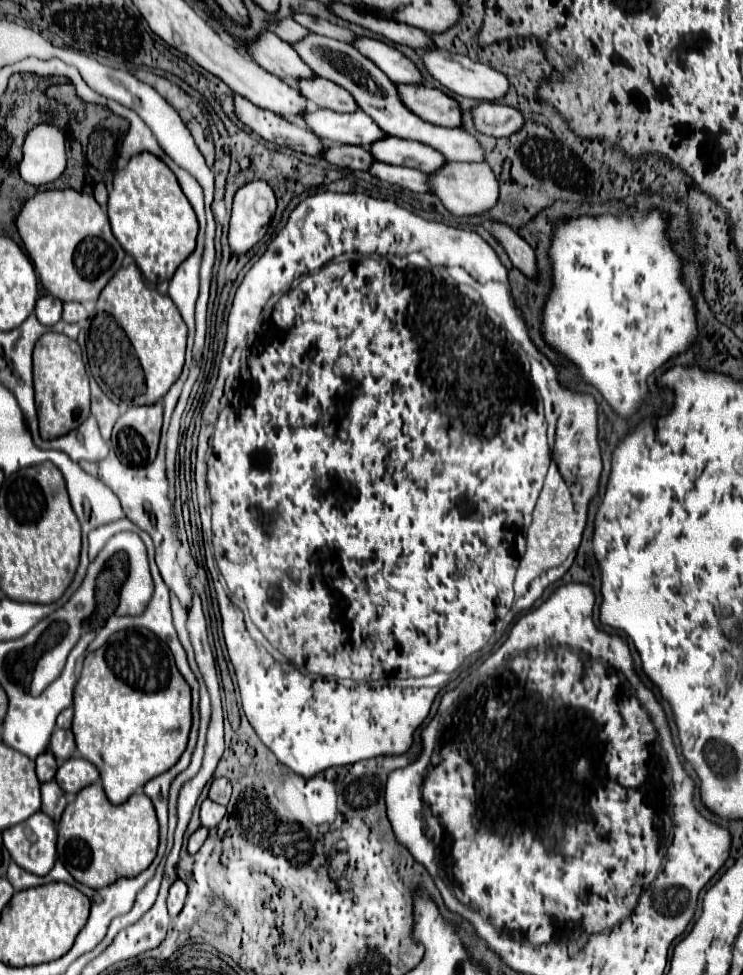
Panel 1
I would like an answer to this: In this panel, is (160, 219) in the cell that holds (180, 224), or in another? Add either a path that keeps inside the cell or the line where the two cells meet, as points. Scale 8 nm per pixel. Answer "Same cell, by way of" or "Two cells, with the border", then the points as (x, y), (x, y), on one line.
Same cell, by way of (168, 226)

